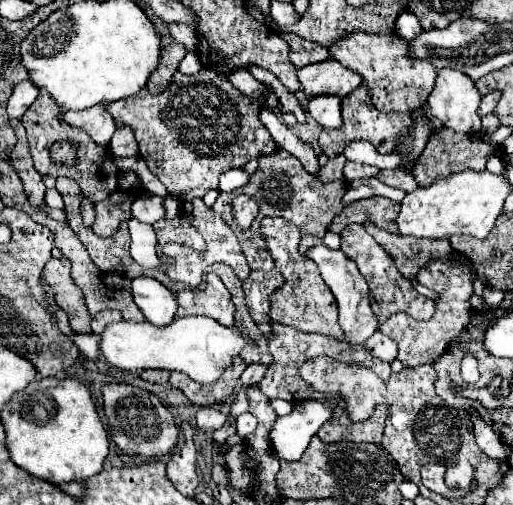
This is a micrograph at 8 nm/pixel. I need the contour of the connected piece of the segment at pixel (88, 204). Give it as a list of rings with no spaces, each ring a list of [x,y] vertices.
[[[84,198],[80,210],[82,210],[84,224],[86,224],[86,226],[92,226],[92,224],[94,224],[94,216],[96,216],[96,212],[94,212],[94,202],[92,202],[90,198]]]

